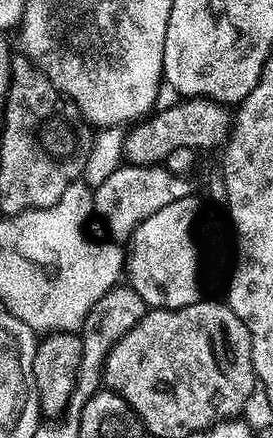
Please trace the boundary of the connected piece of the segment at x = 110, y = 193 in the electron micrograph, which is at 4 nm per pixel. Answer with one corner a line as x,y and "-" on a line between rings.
120,165
99,187
94,188
94,214
105,223
112,242
128,242
136,227
150,218
162,207
167,207
177,199
177,180
179,176
171,173
163,165

